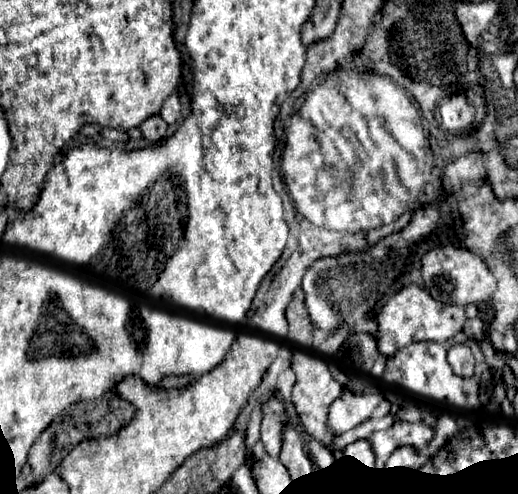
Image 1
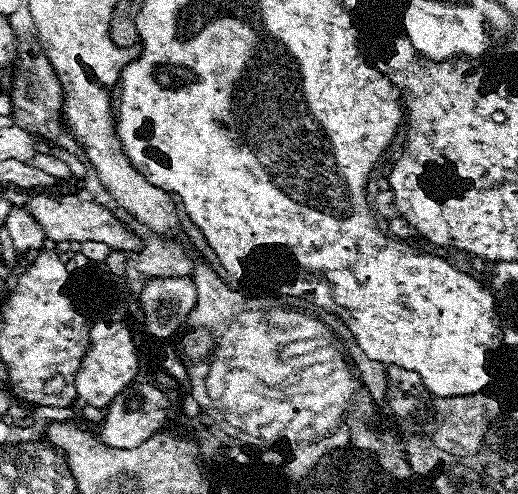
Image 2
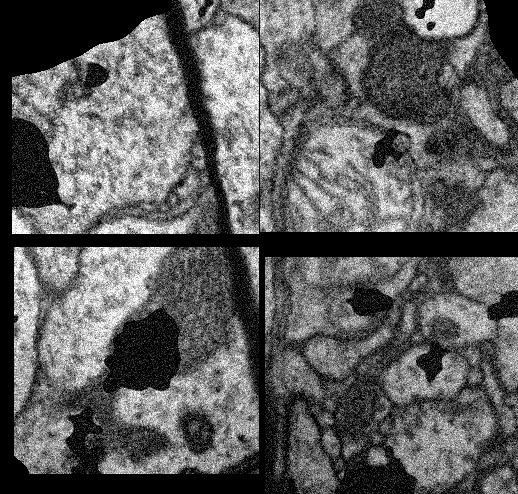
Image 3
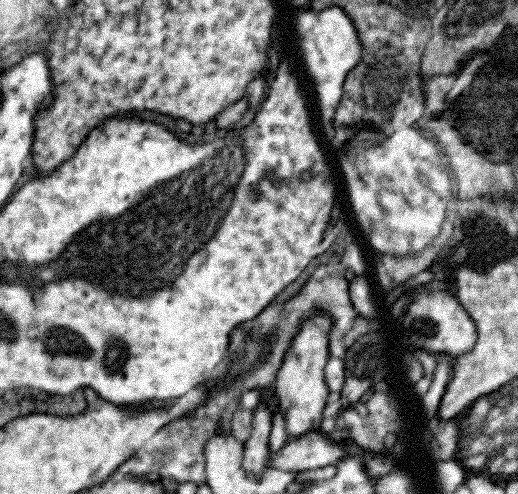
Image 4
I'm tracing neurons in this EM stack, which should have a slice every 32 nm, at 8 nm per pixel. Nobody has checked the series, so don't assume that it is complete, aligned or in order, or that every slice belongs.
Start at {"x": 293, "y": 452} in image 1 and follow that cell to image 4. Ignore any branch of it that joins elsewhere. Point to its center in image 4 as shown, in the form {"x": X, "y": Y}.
{"x": 257, "y": 452}

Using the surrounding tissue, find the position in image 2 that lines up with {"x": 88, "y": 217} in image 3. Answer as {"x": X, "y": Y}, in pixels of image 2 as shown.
{"x": 413, "y": 102}

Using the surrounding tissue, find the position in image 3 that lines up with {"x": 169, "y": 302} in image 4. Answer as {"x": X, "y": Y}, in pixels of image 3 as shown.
{"x": 233, "y": 361}

